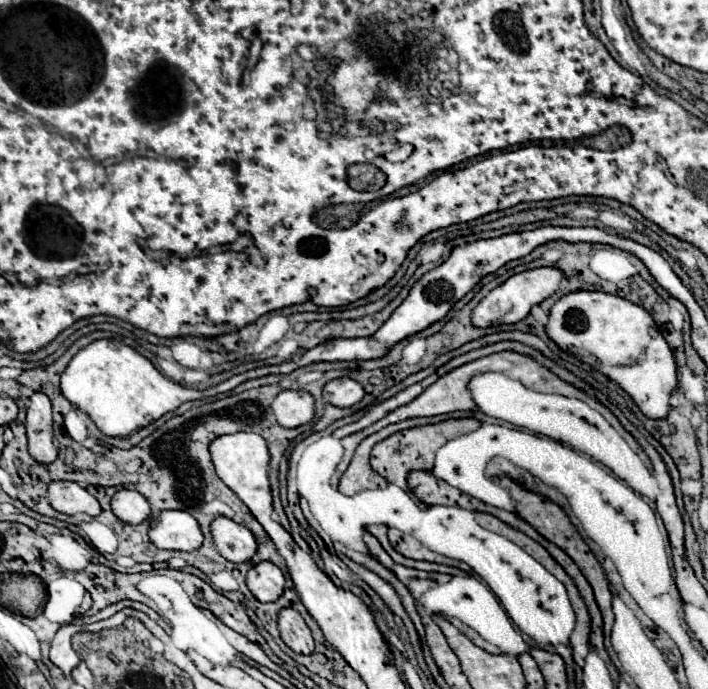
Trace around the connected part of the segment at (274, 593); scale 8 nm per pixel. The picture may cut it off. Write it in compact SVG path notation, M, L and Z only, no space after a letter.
M259 562L247 572L247 588L259 602L275 602L283 594L283 572L273 562Z

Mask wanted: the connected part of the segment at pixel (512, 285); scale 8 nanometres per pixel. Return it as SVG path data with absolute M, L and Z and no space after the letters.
M535 268L527 270L521 274L511 276L507 282L491 290L473 310L473 324L477 328L487 328L487 326L499 326L499 324L515 324L523 320L533 306L541 304L545 298L549 298L557 288L559 280L563 280L565 274L559 268Z

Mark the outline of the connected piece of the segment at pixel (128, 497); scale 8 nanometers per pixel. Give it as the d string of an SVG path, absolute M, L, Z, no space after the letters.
M119 490L111 498L113 514L127 524L141 524L149 516L149 502L137 490Z

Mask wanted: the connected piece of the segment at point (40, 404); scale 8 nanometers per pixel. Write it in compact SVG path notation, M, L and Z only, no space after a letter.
M35 392L29 398L25 430L29 438L29 454L41 464L51 464L57 458L57 448L53 444L52 405L41 392Z

